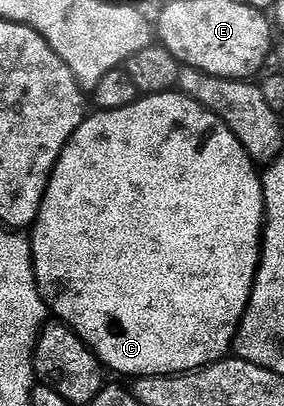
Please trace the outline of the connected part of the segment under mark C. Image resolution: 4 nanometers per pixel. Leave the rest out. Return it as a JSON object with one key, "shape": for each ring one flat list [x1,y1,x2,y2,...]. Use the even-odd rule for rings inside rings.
{"shape":[[181,91,139,96,120,111,94,111,68,139,50,176,38,217,32,226,30,247,34,250,34,274,46,308,67,325,88,348,94,351,107,370,123,373,129,379,152,375,174,376,203,369,231,352,238,324,252,295,258,264,262,258,262,230,266,224,266,204,259,166,244,151,240,139,212,111,185,97]]}

